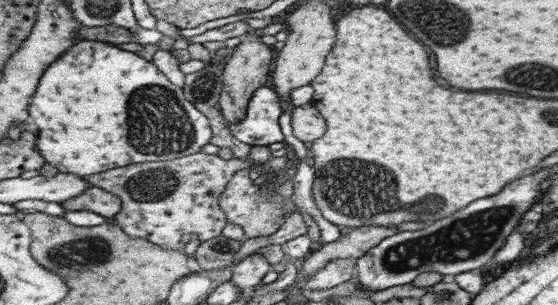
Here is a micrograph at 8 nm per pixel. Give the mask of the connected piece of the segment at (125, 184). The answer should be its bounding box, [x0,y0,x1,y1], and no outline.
[81,146,270,251]

